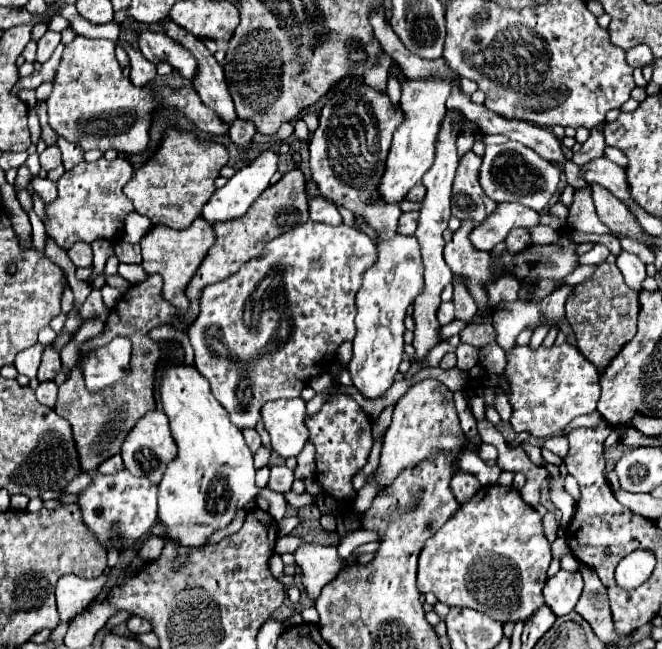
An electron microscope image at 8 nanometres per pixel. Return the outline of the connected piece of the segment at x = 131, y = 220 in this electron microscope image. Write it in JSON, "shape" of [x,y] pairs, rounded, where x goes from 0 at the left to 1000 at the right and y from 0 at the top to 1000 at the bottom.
{"shape":[[[199,325],[199,328],[193,328],[193,341],[190,341],[184,365],[193,374],[208,374],[227,356],[227,350],[230,350],[230,344],[221,334],[215,334],[211,328]]]}

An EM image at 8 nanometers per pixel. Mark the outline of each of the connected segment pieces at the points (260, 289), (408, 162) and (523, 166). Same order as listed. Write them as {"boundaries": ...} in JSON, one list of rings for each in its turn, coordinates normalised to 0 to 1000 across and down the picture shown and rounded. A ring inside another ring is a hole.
{"boundaries":[[[[462,341],[447,353],[411,368],[393,396],[378,399],[366,414],[305,448],[302,485],[284,507],[296,544],[296,569],[314,584],[323,612],[347,636],[350,652],[366,661],[387,661],[393,630],[402,618],[453,612],[453,602],[474,578],[483,578],[508,550],[508,538],[538,516],[538,451],[547,421],[568,405],[568,374],[547,356],[526,347],[489,347]]],[[[613,122],[607,131],[607,156],[604,165],[610,171],[610,186],[598,199],[592,227],[583,245],[583,263],[571,285],[571,307],[580,313],[604,313],[613,297],[631,285],[640,267],[653,257],[656,248],[656,220],[662,211],[665,190],[674,177],[674,153],[680,146],[677,122],[653,122],[653,125],[619,125]]],[[[767,217],[761,223],[734,223],[734,236],[725,254],[725,285],[731,297],[737,297],[737,304],[743,304],[746,310],[789,313],[819,328],[840,300],[843,282],[846,260],[837,251],[822,248],[810,233],[798,230],[795,223],[785,223],[779,217]]]]}

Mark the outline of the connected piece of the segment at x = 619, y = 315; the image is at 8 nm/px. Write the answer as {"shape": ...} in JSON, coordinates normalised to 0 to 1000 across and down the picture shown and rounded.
{"shape":[[[906,405],[894,427],[867,442],[855,464],[855,492],[867,507],[873,538],[879,547],[897,559],[903,569],[912,569],[937,538],[961,516],[964,498],[964,451],[949,445],[940,430],[940,421],[924,405]]]}

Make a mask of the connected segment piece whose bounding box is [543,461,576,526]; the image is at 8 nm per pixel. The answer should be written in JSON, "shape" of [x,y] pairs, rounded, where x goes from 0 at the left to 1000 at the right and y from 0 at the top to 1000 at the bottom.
{"shape":[[[825,710],[820,718],[823,718],[834,733],[828,749],[829,760],[832,772],[849,789],[847,809],[858,810],[866,797],[870,775],[852,752],[852,738],[846,732],[844,721]]]}

